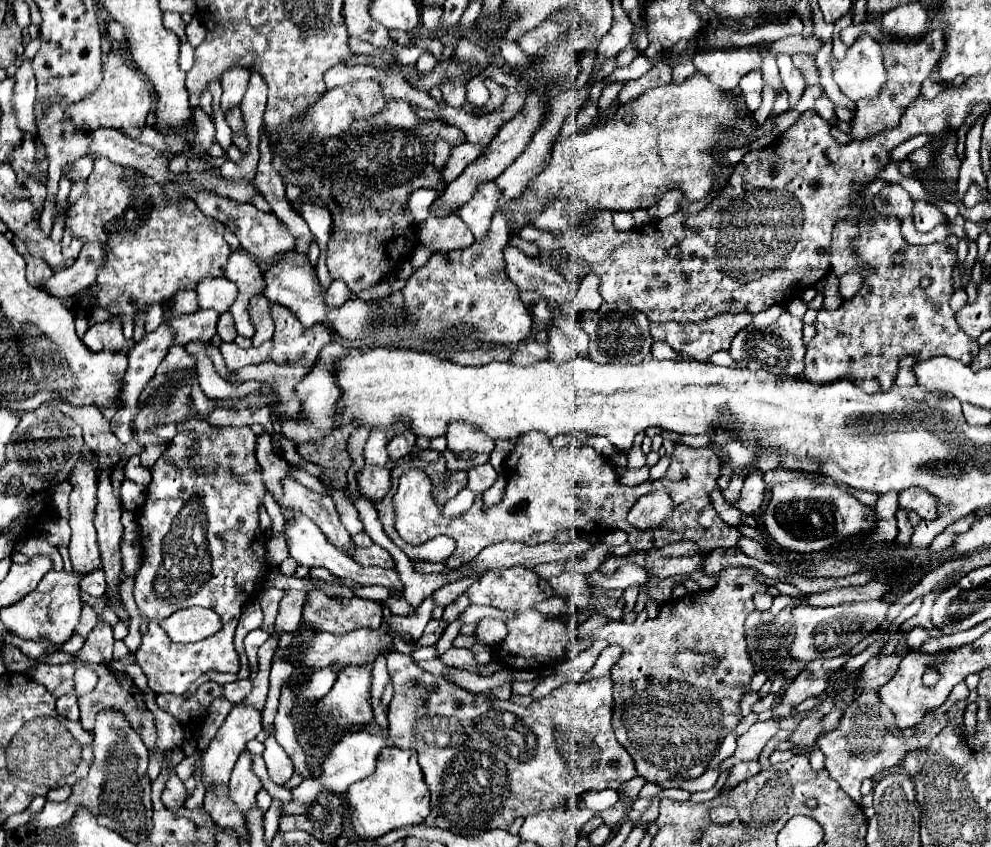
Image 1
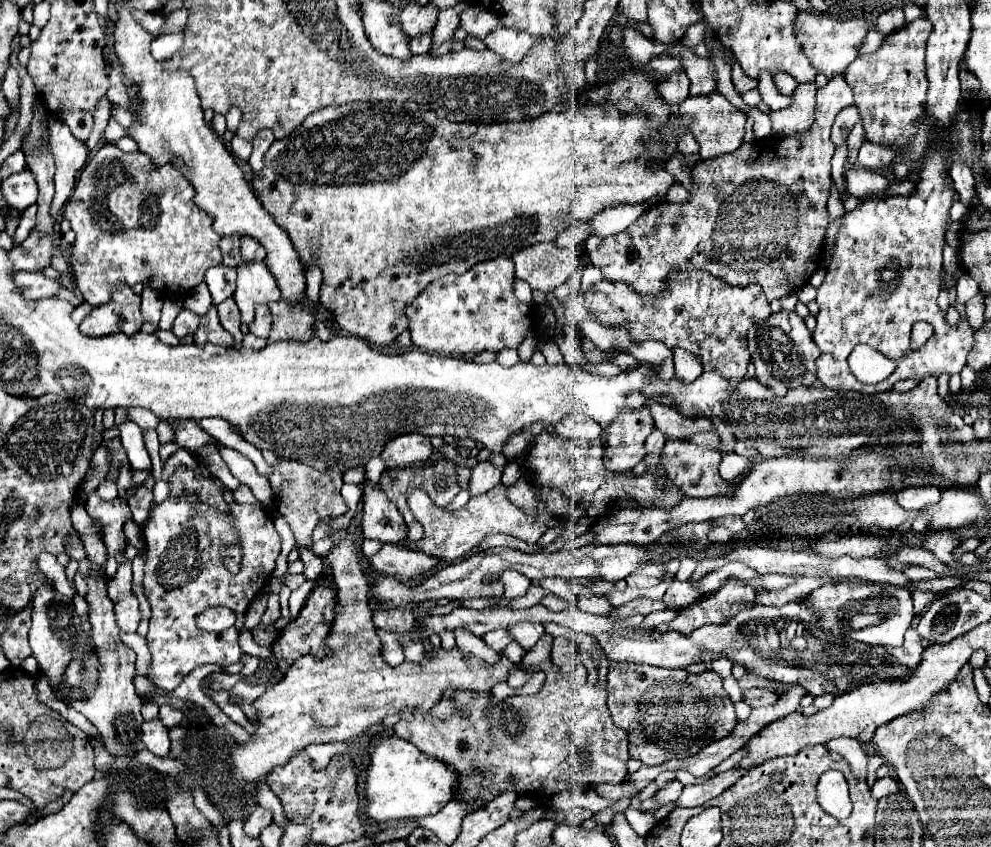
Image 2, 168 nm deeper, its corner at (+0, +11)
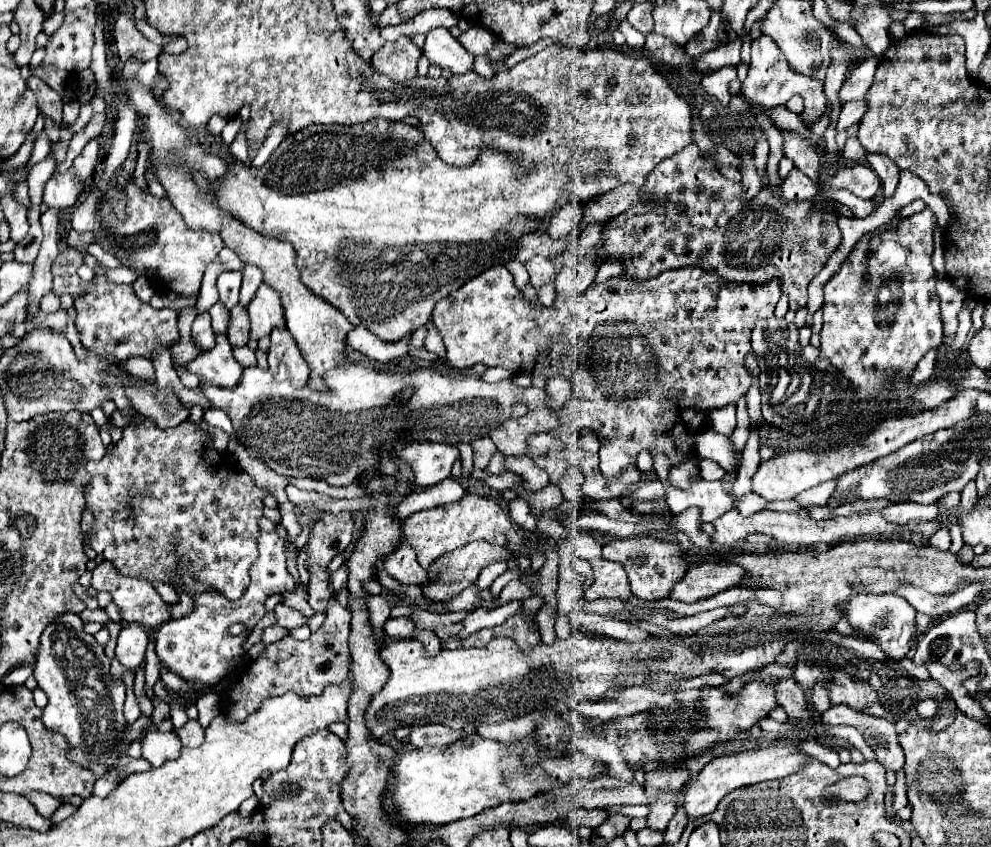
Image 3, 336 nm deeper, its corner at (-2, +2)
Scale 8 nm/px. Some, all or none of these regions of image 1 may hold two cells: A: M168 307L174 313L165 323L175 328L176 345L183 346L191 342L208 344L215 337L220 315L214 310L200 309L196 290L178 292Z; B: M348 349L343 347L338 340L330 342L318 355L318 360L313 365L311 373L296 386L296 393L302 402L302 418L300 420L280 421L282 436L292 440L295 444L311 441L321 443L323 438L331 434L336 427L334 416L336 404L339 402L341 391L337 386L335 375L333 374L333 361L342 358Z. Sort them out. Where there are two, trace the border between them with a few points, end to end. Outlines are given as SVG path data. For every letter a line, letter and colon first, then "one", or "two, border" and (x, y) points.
A: two, border (200, 310), (188, 314), (173, 313)
B: one

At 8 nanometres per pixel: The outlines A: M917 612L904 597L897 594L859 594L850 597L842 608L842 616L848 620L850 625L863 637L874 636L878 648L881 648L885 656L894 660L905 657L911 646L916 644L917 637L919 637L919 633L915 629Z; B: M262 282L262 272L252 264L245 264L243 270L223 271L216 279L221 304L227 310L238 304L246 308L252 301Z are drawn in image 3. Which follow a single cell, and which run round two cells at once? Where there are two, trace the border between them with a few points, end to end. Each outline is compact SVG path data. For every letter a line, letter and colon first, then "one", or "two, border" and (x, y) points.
A: one
B: two, border (243, 270), (239, 287), (238, 303)

